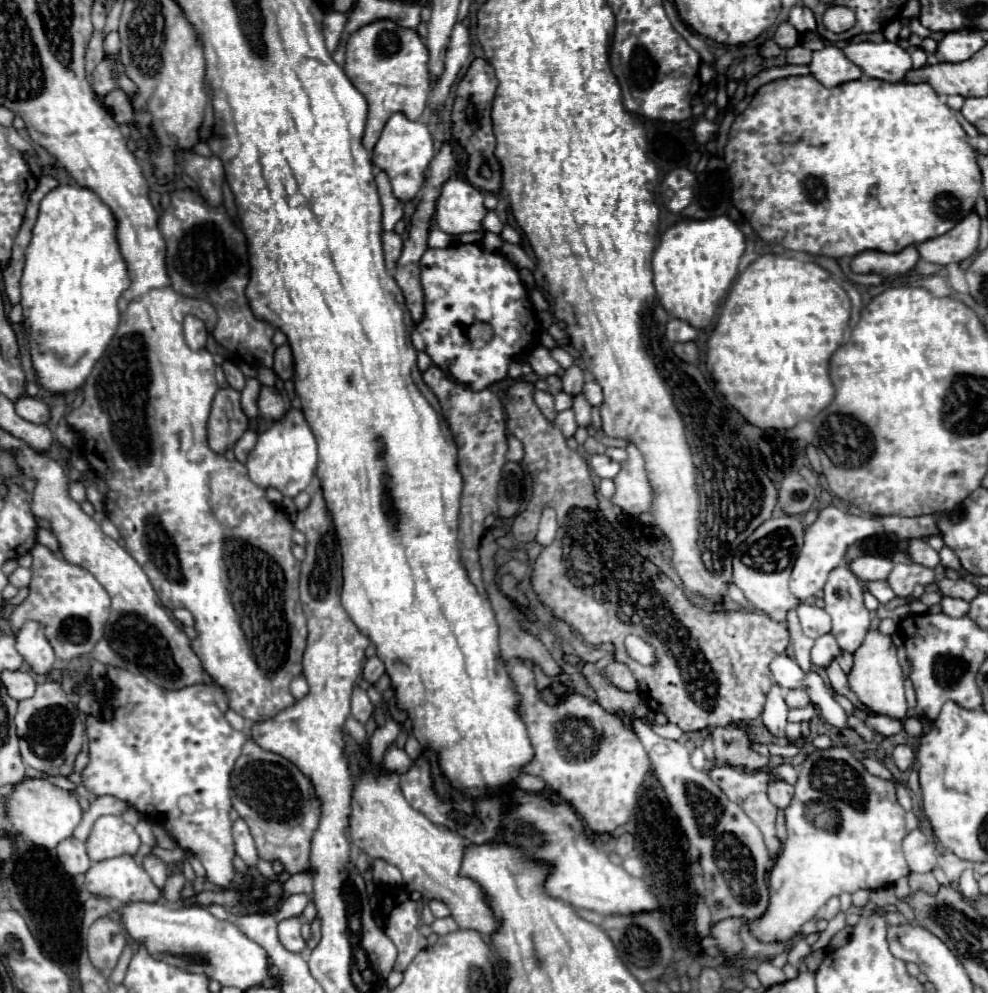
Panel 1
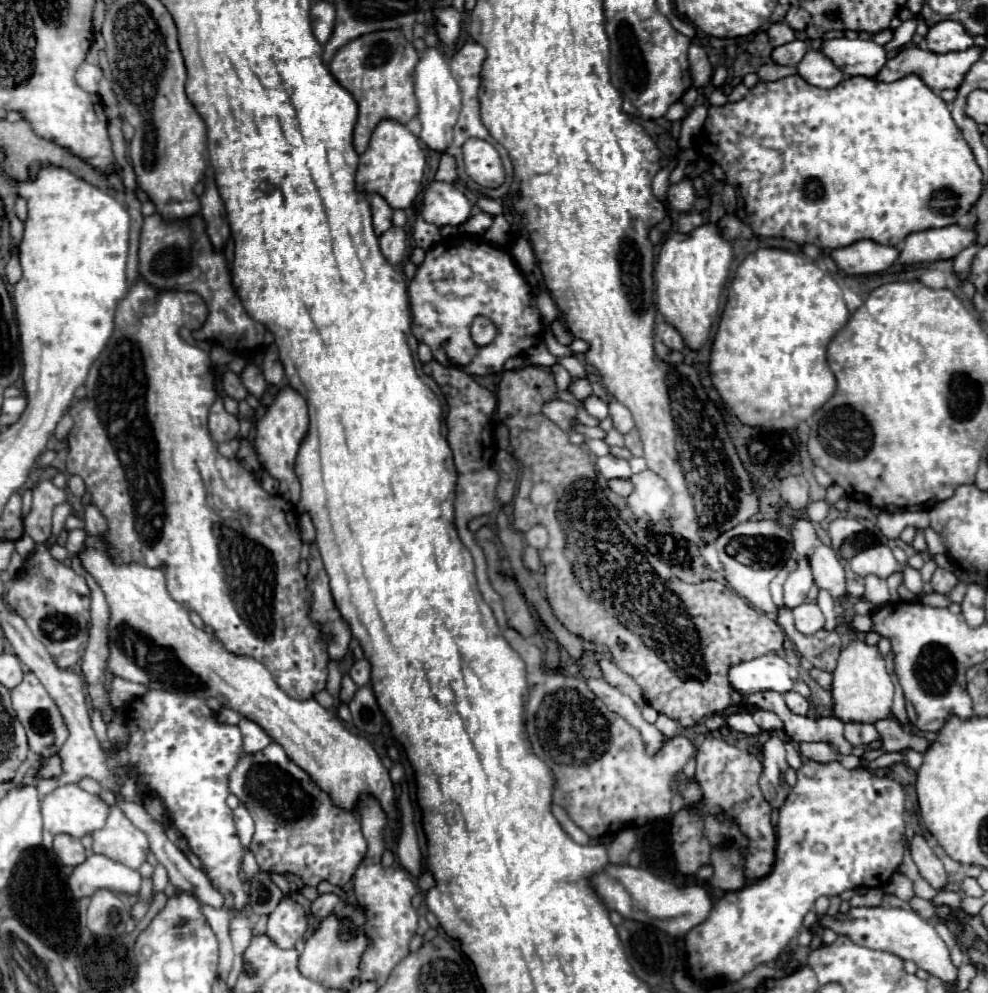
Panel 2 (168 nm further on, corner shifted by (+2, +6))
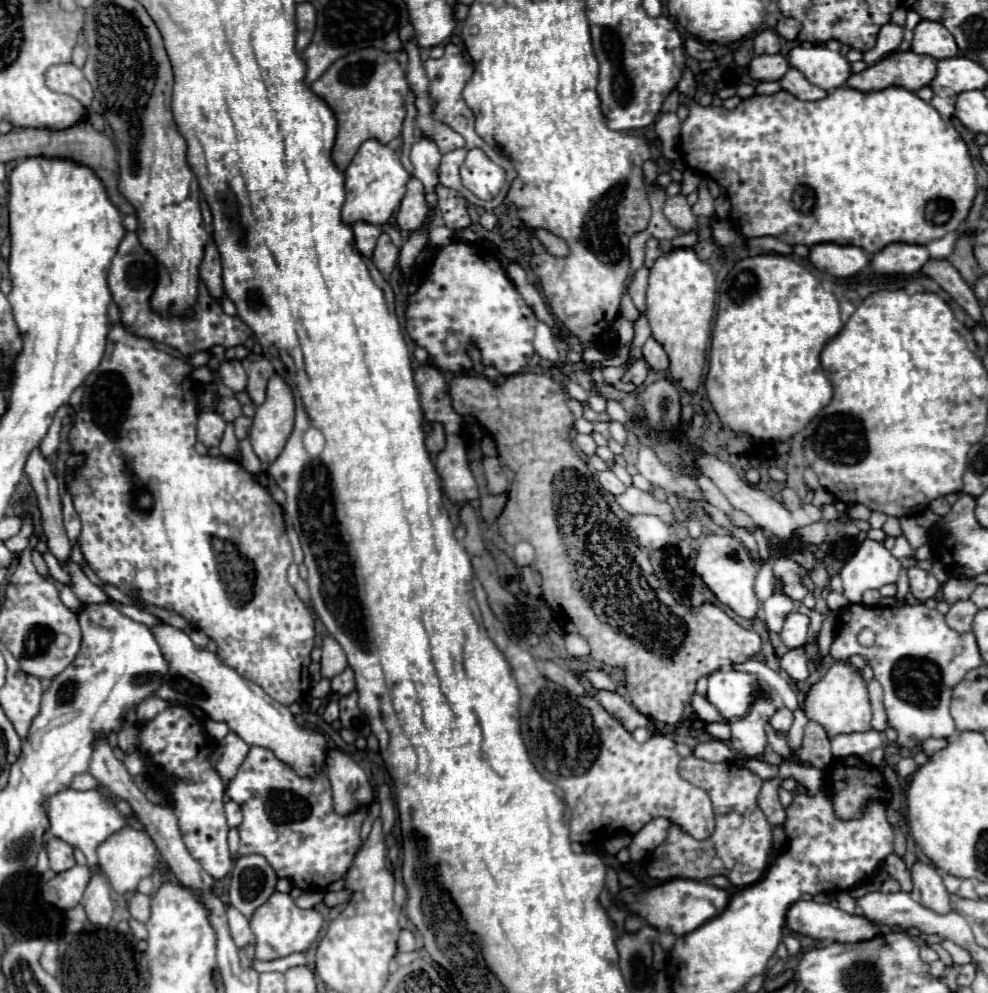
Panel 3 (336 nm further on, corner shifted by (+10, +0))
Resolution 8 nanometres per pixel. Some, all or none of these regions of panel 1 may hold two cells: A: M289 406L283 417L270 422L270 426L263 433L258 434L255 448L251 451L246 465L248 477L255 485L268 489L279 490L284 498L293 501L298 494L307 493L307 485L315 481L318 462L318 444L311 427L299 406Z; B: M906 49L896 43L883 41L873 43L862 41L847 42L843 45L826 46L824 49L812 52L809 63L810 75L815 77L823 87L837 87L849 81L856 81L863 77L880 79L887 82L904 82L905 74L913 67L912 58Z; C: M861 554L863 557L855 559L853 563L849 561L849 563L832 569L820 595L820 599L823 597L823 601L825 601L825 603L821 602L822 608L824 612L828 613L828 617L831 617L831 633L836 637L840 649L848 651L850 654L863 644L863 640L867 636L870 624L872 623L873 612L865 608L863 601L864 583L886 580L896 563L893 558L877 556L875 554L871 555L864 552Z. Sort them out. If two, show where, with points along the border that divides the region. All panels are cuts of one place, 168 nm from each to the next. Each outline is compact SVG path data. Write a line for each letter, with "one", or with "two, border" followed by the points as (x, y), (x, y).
A: one
B: two, border (841, 45), (842, 52), (860, 70), (863, 76)
C: two, border (848, 563), (848, 568), (863, 584)

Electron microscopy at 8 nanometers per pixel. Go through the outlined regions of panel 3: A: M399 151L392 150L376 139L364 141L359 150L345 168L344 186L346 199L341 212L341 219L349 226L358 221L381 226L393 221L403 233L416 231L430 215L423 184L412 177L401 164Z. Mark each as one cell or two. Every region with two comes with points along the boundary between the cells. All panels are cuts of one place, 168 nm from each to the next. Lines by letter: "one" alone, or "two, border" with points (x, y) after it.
A: two, border (410, 175), (404, 185), (404, 193), (400, 198), (400, 203), (392, 220)

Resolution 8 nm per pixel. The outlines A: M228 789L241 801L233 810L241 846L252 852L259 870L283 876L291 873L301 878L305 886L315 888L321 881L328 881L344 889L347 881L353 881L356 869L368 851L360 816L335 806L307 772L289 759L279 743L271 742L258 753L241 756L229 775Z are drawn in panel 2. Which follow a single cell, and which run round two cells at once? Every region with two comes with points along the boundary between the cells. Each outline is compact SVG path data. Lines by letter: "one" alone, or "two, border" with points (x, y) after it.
A: two, border (240, 805), (242, 804), (245, 807), (251, 815), (253, 822), (250, 849)

